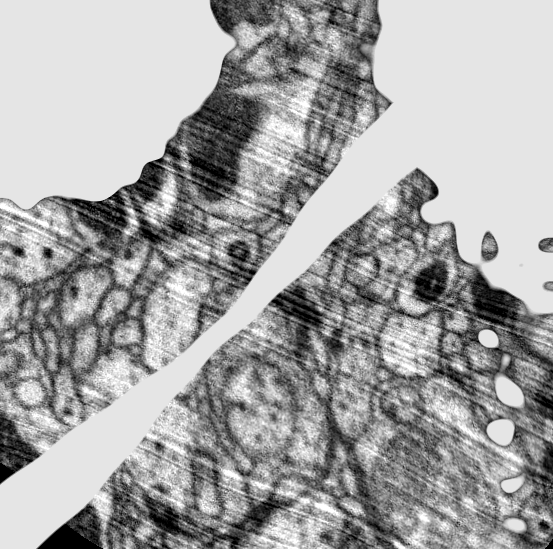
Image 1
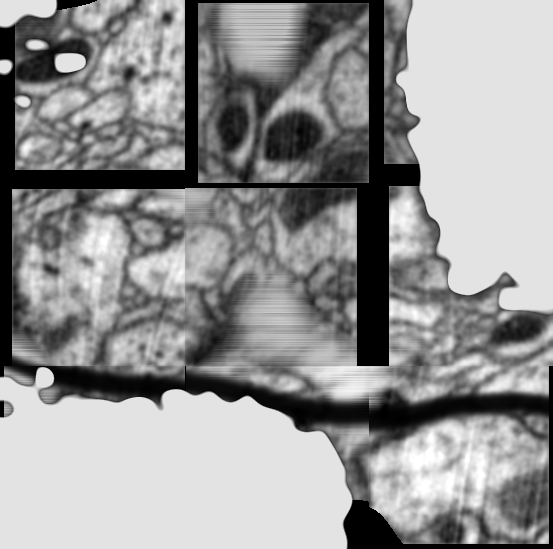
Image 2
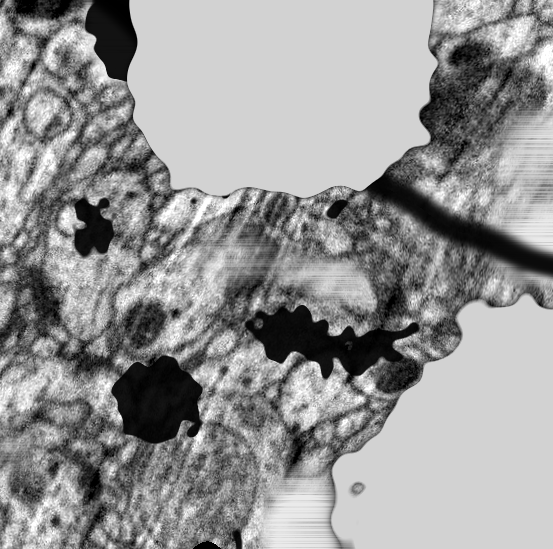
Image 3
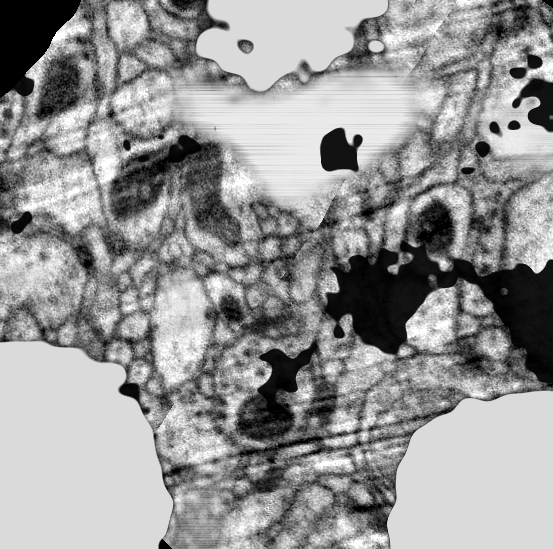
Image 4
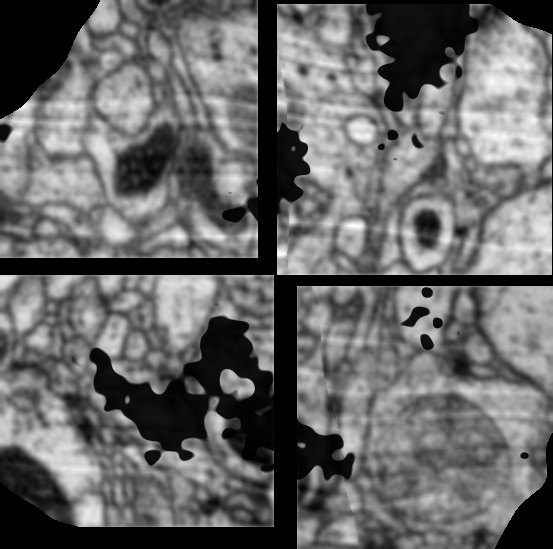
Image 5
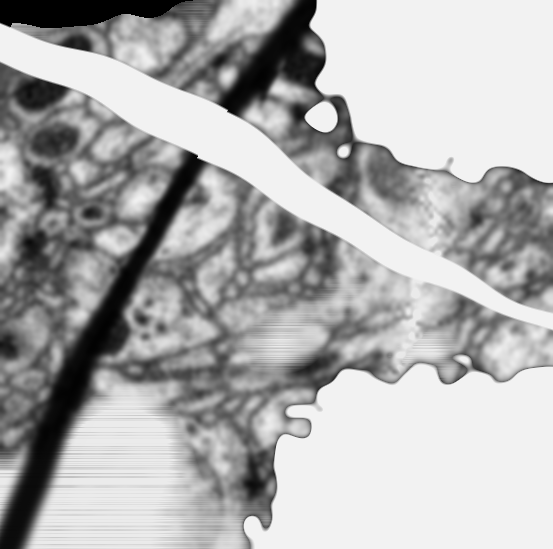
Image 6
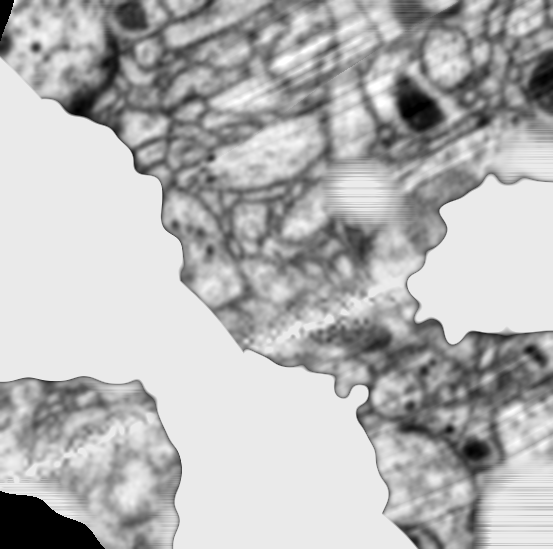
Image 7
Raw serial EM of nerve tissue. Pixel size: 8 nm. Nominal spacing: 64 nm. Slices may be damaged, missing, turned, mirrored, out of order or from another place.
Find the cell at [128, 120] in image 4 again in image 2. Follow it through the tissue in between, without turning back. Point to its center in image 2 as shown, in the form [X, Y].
[360, 91]

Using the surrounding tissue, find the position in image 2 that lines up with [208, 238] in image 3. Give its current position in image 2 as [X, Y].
[182, 313]

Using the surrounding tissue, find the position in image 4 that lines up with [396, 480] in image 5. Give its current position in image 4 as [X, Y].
[386, 454]

